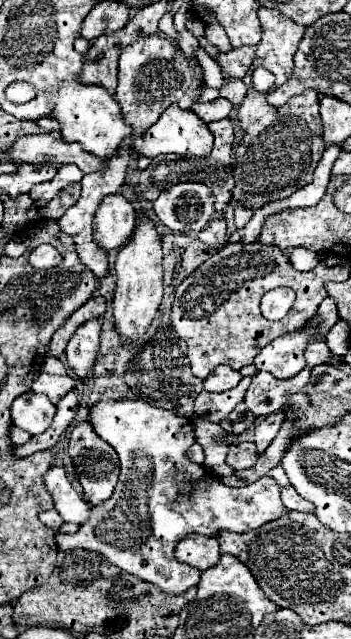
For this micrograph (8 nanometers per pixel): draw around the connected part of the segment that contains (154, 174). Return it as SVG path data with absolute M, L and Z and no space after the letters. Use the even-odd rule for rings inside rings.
M220 119L220 121L212 121L208 125L208 129L214 135L214 149L208 157L180 157L180 155L160 155L156 159L152 159L150 167L144 169L140 173L138 179L138 189L142 193L142 197L146 201L156 201L158 195L168 189L174 183L182 183L182 181L198 181L204 183L212 189L212 193L216 195L216 199L222 203L224 195L226 195L226 207L230 203L232 197L232 189L234 189L234 175L232 175L232 143L234 143L234 125L232 119Z

